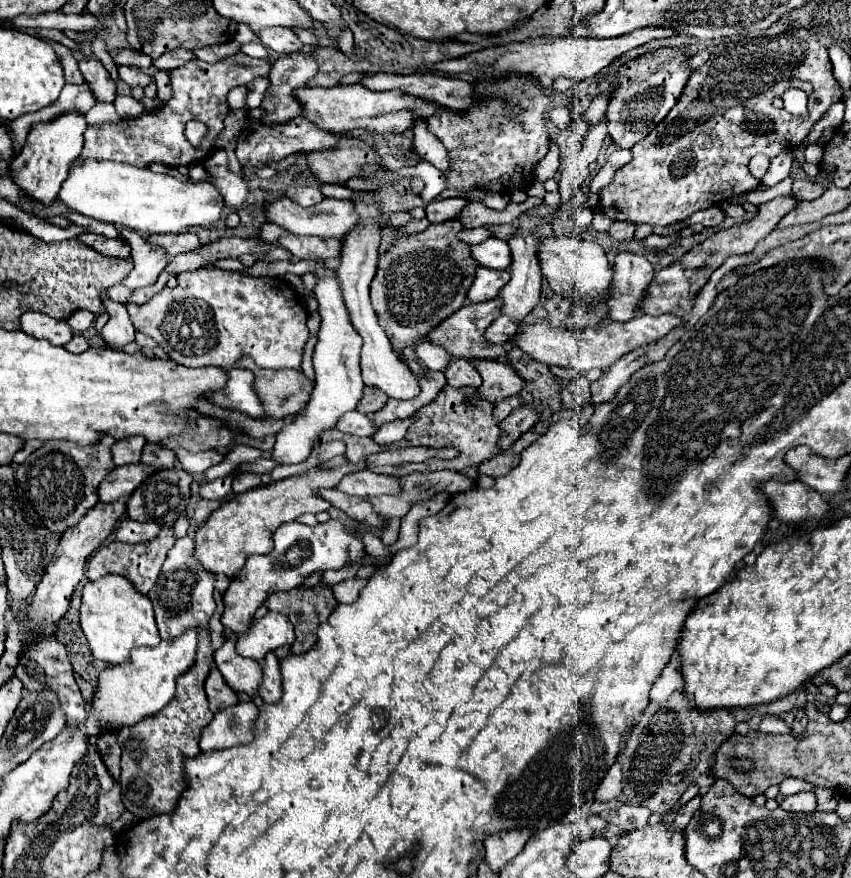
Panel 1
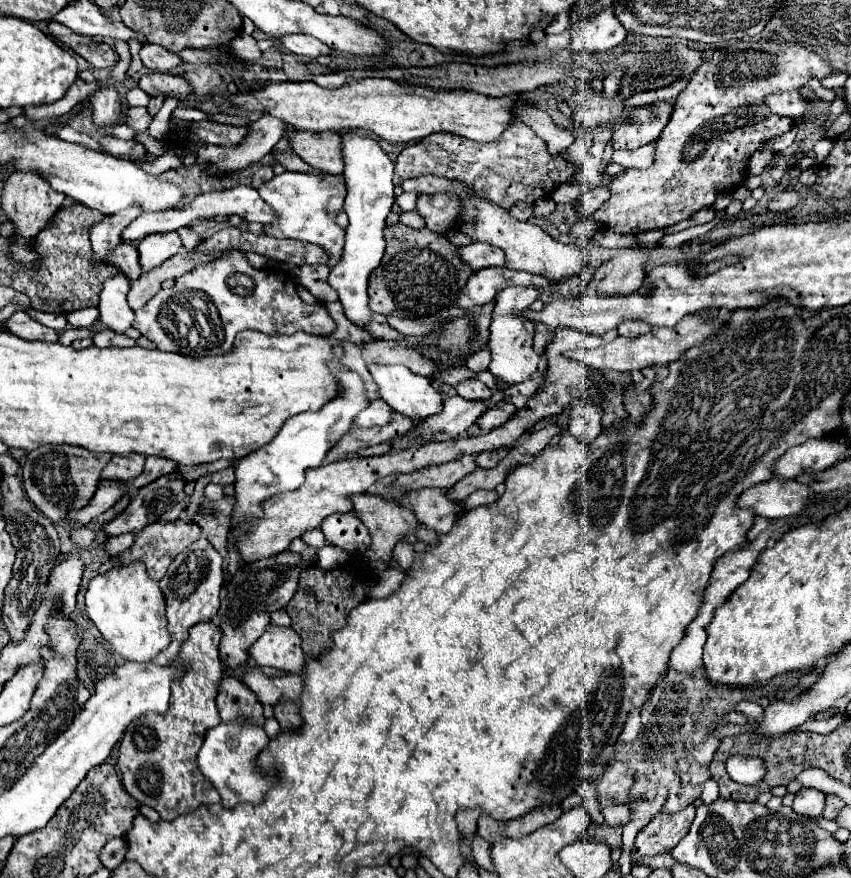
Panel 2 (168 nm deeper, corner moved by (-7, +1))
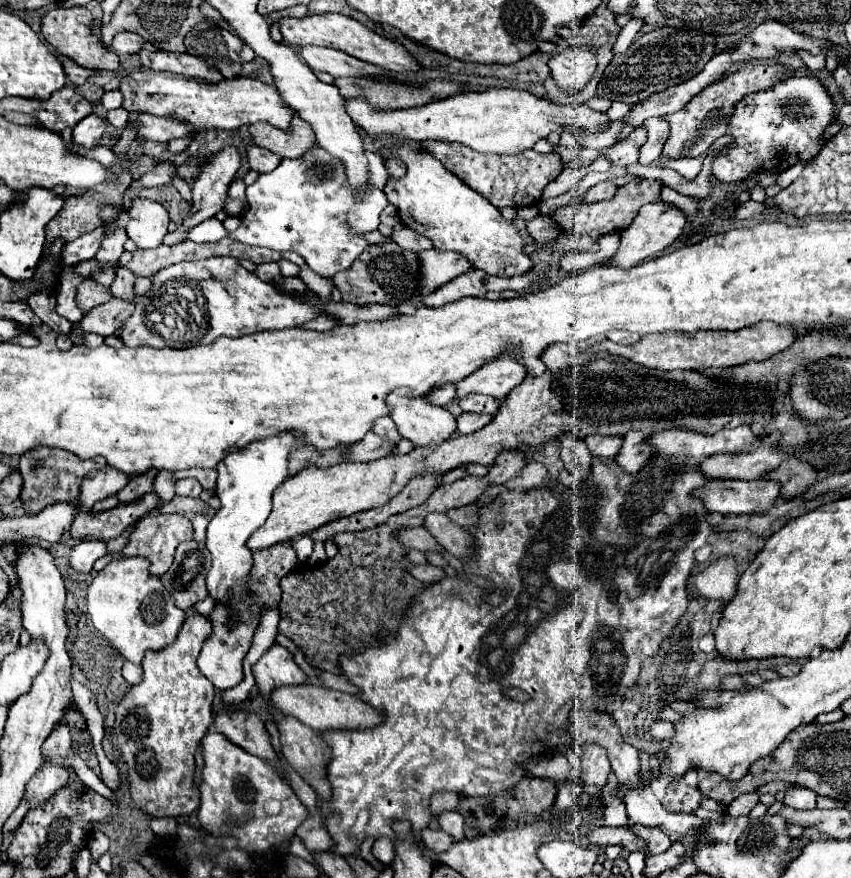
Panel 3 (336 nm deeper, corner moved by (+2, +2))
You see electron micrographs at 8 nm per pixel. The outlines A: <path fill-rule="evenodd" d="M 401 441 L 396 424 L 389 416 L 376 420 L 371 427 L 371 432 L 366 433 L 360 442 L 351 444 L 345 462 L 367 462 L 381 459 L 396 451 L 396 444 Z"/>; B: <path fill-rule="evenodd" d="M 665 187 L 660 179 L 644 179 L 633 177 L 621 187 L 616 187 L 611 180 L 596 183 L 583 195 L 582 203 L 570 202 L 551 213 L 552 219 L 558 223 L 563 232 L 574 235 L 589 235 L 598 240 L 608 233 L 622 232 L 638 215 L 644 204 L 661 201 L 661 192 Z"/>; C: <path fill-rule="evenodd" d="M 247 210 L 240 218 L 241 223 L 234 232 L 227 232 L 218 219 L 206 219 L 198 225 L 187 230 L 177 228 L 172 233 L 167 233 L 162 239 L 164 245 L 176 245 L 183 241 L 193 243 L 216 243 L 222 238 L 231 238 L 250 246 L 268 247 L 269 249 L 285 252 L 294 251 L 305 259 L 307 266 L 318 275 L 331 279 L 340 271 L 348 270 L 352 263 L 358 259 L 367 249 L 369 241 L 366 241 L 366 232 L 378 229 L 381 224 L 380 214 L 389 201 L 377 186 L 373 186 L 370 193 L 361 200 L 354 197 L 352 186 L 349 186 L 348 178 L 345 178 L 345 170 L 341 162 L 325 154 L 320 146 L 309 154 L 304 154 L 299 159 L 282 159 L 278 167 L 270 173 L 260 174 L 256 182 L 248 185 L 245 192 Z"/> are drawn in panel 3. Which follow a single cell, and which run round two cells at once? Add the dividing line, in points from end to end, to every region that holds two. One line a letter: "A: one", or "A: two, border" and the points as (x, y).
A: two, border (371, 432), (379, 434), (395, 444)
B: two, border (617, 187), (612, 196), (607, 199), (598, 202), (582, 203)
C: one

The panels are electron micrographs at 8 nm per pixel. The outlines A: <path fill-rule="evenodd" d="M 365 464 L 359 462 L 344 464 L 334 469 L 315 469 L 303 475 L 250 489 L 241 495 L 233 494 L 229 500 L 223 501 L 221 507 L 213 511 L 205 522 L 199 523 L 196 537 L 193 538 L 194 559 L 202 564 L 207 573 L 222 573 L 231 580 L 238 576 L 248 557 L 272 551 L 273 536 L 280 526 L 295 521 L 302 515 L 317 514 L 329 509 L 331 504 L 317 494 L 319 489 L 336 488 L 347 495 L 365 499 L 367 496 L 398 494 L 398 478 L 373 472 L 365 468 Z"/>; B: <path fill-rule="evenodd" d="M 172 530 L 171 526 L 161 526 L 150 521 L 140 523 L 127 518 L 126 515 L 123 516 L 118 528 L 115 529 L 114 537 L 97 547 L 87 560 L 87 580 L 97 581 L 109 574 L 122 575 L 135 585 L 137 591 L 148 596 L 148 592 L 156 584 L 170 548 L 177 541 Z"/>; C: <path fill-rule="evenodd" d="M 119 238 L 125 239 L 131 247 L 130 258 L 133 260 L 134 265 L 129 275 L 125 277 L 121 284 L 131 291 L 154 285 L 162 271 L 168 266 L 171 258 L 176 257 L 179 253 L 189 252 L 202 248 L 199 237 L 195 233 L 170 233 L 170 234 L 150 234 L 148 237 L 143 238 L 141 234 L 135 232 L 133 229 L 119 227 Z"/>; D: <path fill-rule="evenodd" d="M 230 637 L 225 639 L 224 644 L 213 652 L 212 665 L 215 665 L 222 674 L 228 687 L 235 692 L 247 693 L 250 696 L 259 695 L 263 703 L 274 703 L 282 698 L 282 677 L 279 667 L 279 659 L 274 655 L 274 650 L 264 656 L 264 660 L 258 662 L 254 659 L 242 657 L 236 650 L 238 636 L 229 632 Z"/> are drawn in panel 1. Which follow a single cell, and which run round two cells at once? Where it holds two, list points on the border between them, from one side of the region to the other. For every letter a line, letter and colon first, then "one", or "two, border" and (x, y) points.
A: two, border (364, 468), (348, 472), (335, 487)
B: two, border (163, 526), (153, 538), (143, 542), (132, 543), (113, 537)
C: two, border (145, 238), (148, 243), (161, 247), (170, 258)
D: two, border (261, 662), (262, 680), (257, 688), (258, 694)

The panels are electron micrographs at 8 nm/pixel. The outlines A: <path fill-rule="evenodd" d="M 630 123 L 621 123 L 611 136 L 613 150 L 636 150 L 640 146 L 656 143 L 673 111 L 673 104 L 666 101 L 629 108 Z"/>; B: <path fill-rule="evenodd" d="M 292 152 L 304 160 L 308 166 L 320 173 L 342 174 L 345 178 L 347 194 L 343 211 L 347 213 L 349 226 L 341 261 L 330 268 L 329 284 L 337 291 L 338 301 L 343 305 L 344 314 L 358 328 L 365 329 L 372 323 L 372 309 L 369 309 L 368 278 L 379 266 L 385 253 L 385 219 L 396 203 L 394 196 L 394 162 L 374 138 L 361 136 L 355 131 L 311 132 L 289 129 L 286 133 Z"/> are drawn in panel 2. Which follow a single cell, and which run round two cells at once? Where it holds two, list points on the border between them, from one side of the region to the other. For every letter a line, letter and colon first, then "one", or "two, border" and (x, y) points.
A: one
B: two, border (340, 133), (340, 153), (342, 173)

